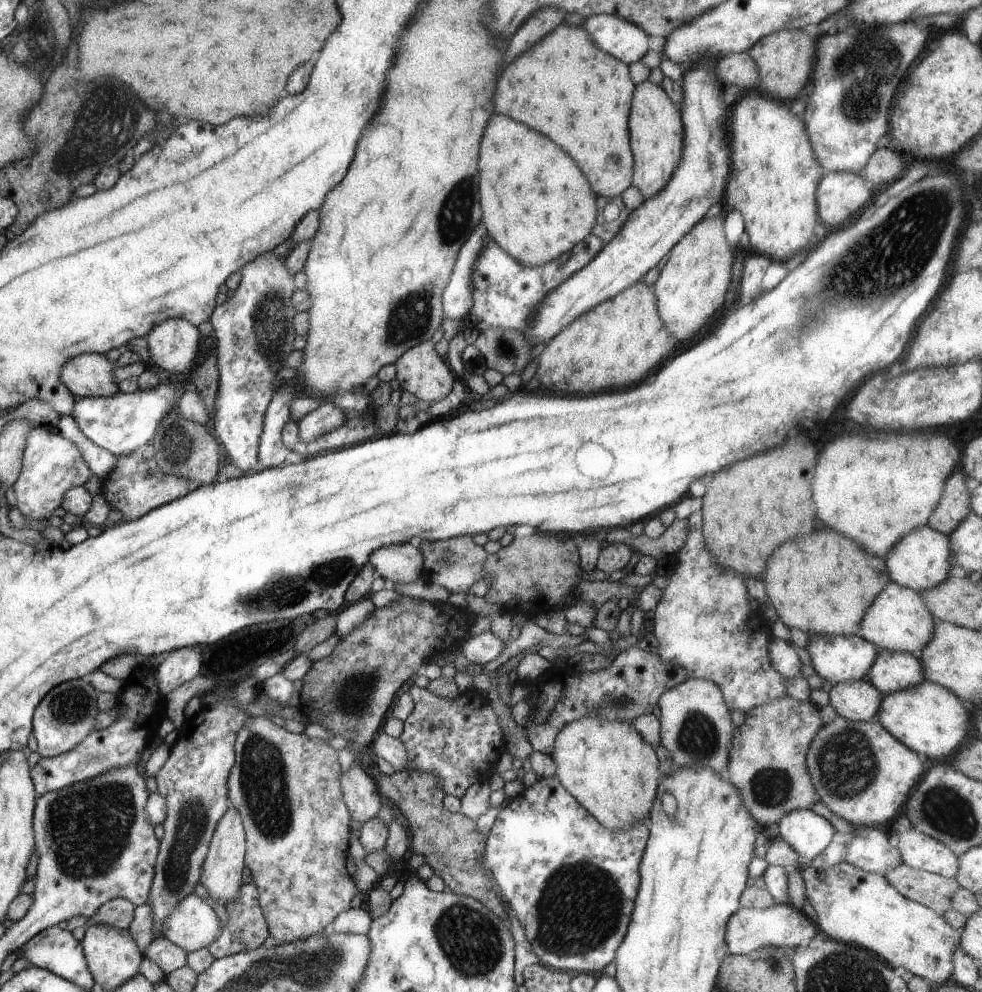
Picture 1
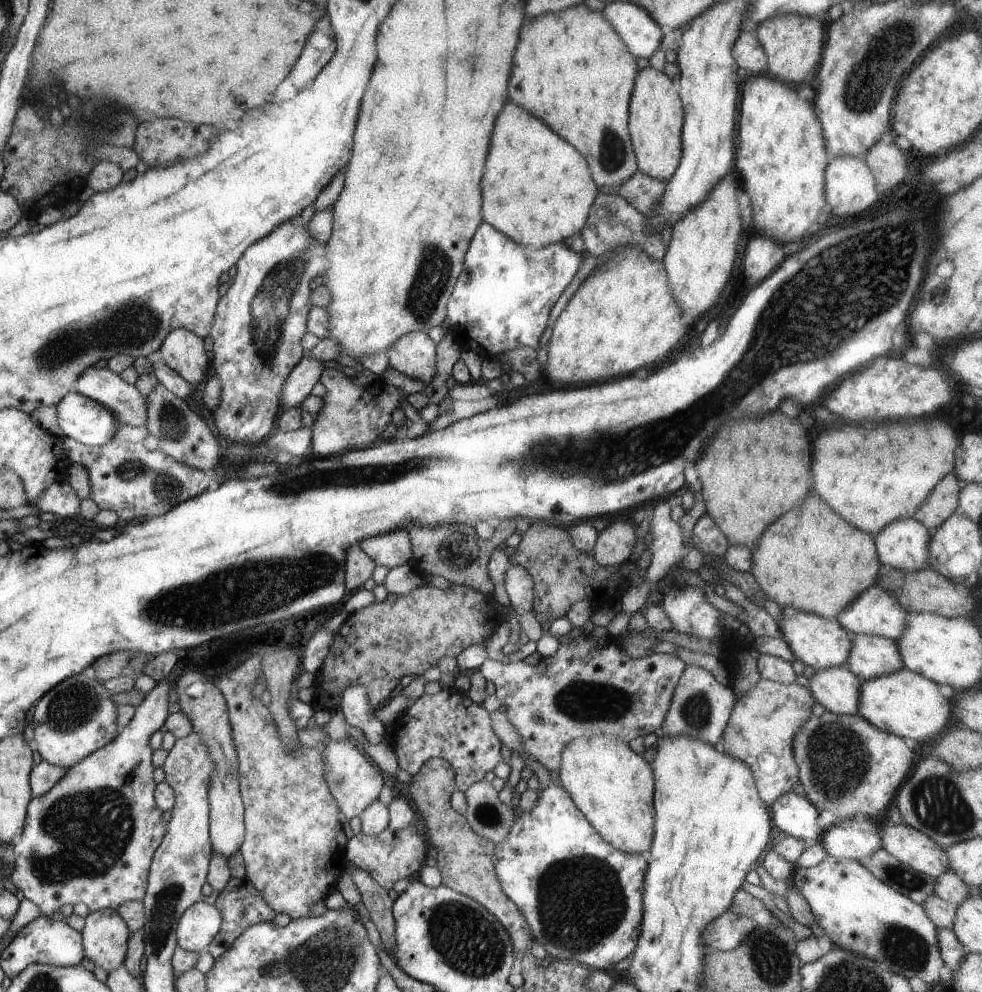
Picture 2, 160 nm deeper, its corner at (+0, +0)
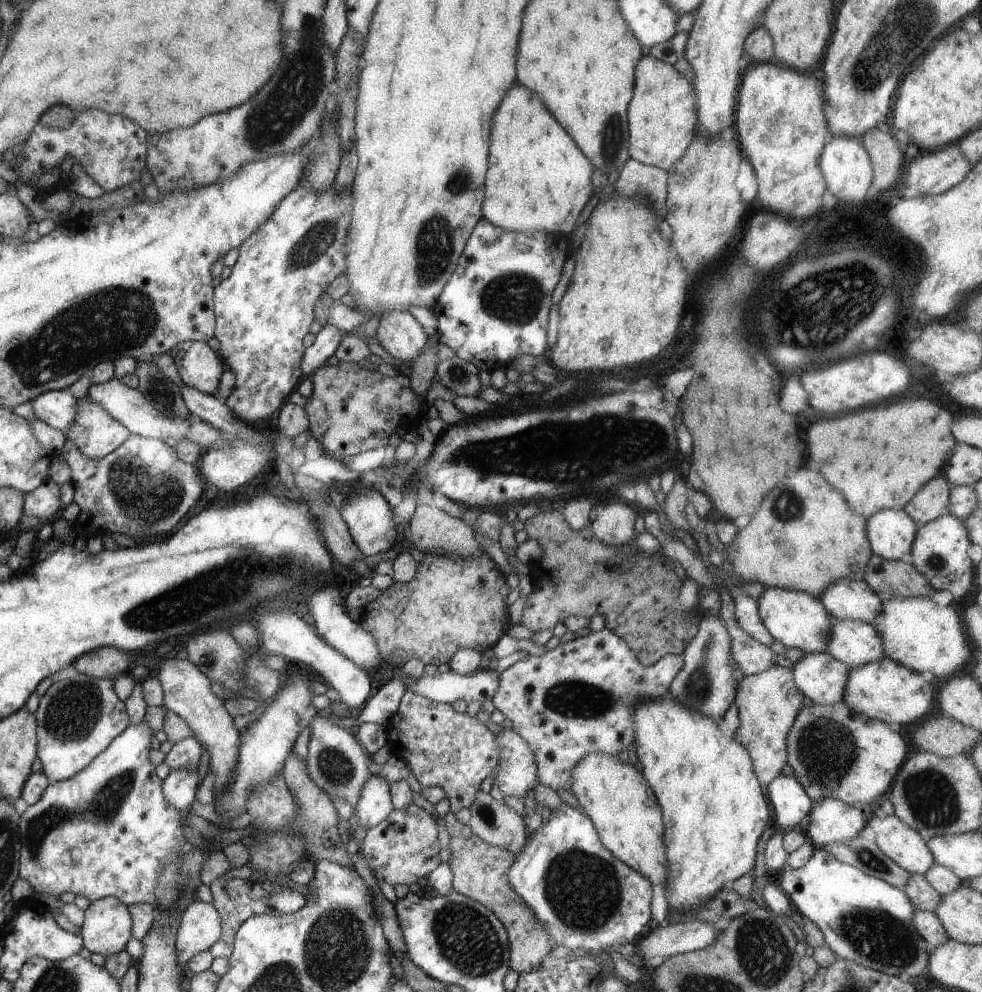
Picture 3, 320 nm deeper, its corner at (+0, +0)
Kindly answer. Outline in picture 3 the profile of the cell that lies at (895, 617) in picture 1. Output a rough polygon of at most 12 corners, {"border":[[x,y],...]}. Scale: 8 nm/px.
{"border":[[863,580],[819,598],[829,615],[871,624],[884,601]]}

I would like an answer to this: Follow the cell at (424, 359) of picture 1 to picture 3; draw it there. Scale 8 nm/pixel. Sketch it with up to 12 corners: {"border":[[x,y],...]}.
{"border":[[412,314],[382,316],[376,336],[408,365],[430,340]]}

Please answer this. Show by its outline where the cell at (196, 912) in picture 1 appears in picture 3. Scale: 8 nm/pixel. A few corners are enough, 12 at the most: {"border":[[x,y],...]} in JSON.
{"border":[[194,900],[178,920],[182,970],[221,938],[221,914]]}

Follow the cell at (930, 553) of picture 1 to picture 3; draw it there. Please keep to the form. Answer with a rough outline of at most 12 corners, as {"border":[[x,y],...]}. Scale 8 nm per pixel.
{"border":[[903,509],[865,522],[873,554],[909,559],[919,527]]}

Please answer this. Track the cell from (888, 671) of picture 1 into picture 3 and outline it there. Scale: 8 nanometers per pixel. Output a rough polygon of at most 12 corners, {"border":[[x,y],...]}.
{"border":[[832,615],[826,651],[848,668],[886,658],[873,625]]}

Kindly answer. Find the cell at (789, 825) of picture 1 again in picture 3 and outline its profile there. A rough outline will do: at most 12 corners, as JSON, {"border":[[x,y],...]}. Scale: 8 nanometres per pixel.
{"border":[[780,774],[768,784],[772,821],[804,828],[814,806],[802,784]]}

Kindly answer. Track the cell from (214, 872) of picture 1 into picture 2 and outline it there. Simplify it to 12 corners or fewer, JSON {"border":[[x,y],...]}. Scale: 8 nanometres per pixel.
{"border":[[200,672],[174,690],[216,763],[209,790],[213,850],[245,840],[245,806],[225,695]]}

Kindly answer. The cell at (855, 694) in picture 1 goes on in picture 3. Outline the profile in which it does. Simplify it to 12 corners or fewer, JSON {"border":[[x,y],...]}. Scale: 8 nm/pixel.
{"border":[[827,652],[791,672],[812,702],[844,700],[849,668]]}

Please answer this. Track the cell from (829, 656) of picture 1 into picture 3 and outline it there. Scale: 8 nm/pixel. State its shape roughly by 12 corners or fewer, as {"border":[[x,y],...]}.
{"border":[[764,587],[762,624],[784,648],[827,652],[830,615],[806,592]]}

